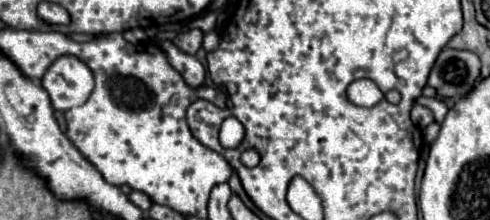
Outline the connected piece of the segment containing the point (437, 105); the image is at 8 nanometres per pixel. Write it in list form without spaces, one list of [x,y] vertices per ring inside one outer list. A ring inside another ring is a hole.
[[[420,97],[416,103],[420,103],[420,105],[428,107],[428,109],[434,113],[434,117],[436,117],[436,121],[438,121],[438,123],[442,123],[442,121],[444,121],[444,115],[446,115],[448,107],[446,107],[446,103],[444,103],[442,99],[428,99],[428,97]]]

